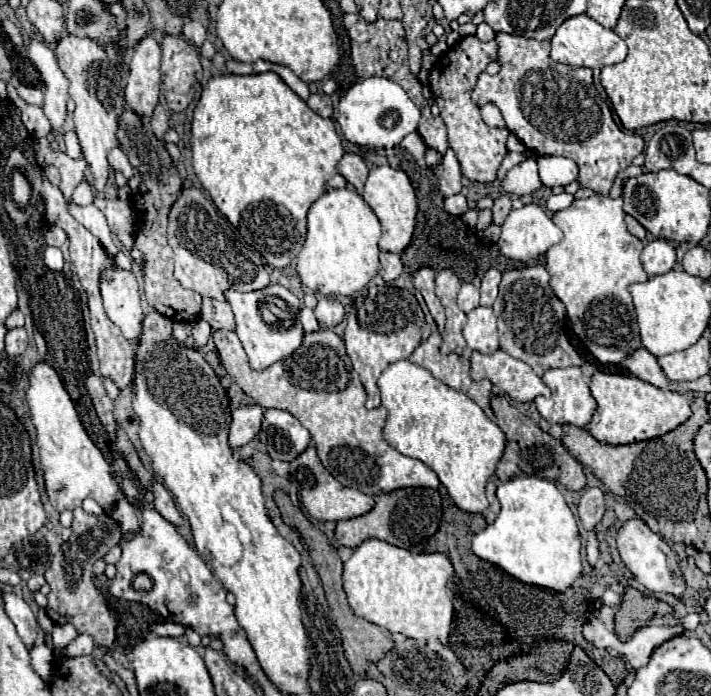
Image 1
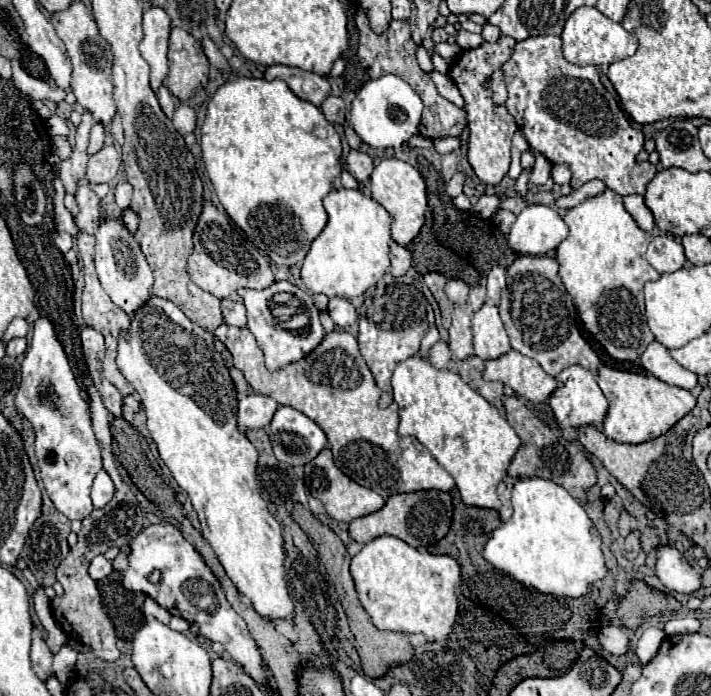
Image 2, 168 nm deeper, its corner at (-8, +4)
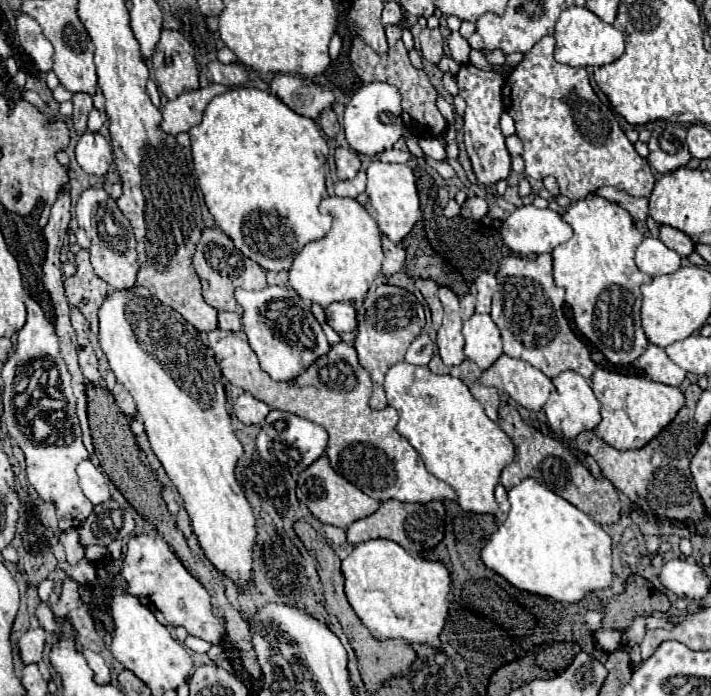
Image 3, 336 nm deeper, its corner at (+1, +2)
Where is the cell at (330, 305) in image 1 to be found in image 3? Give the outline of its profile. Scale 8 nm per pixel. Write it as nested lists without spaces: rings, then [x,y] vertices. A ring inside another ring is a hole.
[[[333,302],[325,308],[325,314],[327,314],[327,324],[339,334],[357,328],[355,308],[349,302]]]

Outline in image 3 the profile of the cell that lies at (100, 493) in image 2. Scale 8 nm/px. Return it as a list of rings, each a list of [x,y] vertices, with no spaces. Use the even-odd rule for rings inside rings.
[[[83,460],[77,466],[77,476],[79,476],[79,484],[83,494],[89,498],[89,502],[101,504],[105,500],[109,500],[109,486],[107,486],[107,478],[101,472],[101,468],[97,468],[91,460]]]

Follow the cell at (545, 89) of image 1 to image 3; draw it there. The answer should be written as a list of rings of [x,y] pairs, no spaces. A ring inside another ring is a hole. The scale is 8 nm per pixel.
[[[553,36],[541,38],[537,46],[533,46],[533,50],[525,54],[523,62],[519,62],[511,70],[511,74],[503,84],[503,108],[515,120],[517,136],[525,146],[523,152],[525,174],[531,178],[545,178],[545,176],[557,178],[561,194],[571,198],[571,202],[589,196],[593,190],[601,186],[615,186],[631,196],[649,196],[655,184],[649,162],[635,152],[633,144],[619,128],[615,114],[609,116],[609,108],[605,108],[597,98],[597,94],[593,92],[585,68],[573,68],[555,62],[553,48],[555,48]]]

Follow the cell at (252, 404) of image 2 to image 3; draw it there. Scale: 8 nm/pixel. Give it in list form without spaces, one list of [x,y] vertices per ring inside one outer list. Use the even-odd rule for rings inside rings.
[[[241,394],[235,402],[233,402],[233,410],[237,420],[241,420],[243,424],[251,426],[251,424],[261,424],[265,420],[265,416],[269,414],[269,406],[257,398],[253,398],[251,394]]]

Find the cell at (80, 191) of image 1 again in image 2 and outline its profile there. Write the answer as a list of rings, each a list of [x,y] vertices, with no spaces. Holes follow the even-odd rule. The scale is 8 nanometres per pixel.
[[[106,144],[100,152],[90,156],[86,178],[90,182],[110,182],[116,178],[120,164],[122,164],[122,158],[118,150],[112,144]]]

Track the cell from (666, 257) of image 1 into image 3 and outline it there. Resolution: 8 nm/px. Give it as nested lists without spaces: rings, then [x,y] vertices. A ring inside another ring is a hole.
[[[645,238],[635,254],[637,268],[649,276],[671,274],[681,268],[681,258],[677,252],[669,250],[659,238]]]

